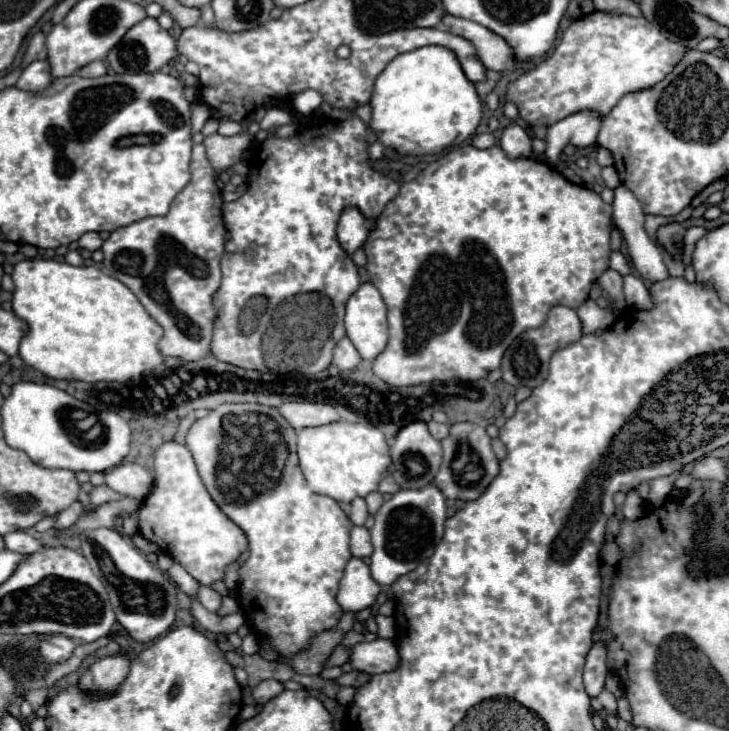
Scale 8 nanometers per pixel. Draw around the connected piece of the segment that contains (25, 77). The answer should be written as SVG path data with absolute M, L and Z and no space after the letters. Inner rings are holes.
M32 62L28 64L18 82L16 82L16 88L20 90L30 90L30 92L38 92L38 90L44 90L48 84L52 82L52 76L50 76L50 66L48 62Z

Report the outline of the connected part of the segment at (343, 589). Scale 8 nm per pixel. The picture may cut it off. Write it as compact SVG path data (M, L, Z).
M350 558L336 592L336 602L342 612L360 612L370 608L378 592L380 586L372 580L370 568L360 558Z

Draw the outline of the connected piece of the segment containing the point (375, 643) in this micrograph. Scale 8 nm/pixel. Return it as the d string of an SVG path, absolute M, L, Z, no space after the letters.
M376 638L372 642L358 642L350 648L348 662L358 672L382 674L398 666L398 650L392 640Z

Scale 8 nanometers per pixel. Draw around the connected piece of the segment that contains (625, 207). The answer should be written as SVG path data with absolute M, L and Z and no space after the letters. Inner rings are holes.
M620 184L614 190L612 208L614 208L612 220L614 220L616 228L620 228L624 240L626 240L628 254L632 258L632 264L634 264L636 272L650 284L670 278L658 246L644 232L642 206L626 186Z

